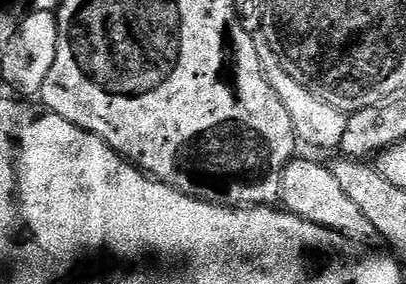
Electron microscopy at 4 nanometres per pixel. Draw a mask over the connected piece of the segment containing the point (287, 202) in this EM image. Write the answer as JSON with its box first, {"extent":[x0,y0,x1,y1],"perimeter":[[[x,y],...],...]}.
{"extent":[279,155,376,241],"perimeter":[[[302,155],[296,156],[285,167],[281,175],[279,201],[286,212],[309,223],[317,223],[321,227],[331,229],[344,238],[356,237],[357,240],[363,241],[366,237],[376,236],[373,223],[369,223],[369,219],[365,219],[361,211],[357,211],[357,203],[353,203],[353,199],[345,195],[341,183],[337,183],[337,175],[333,175],[331,168],[326,164],[318,165],[315,161],[306,161]]]}

